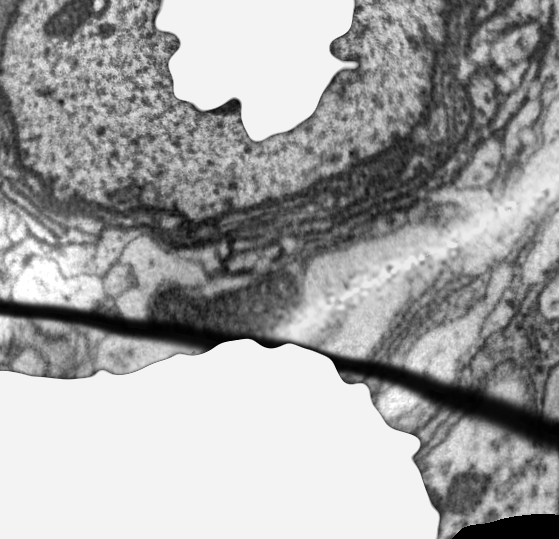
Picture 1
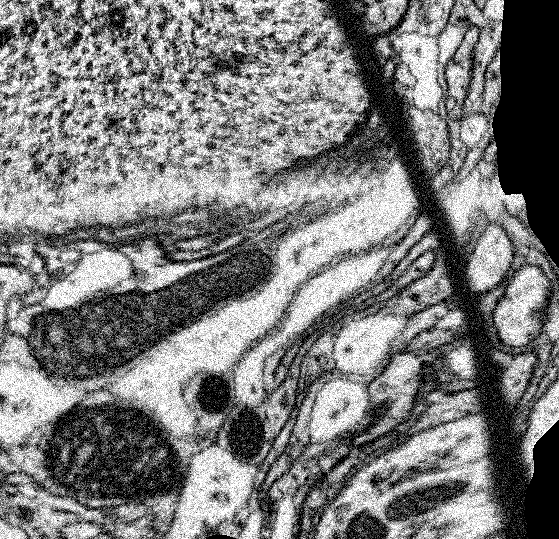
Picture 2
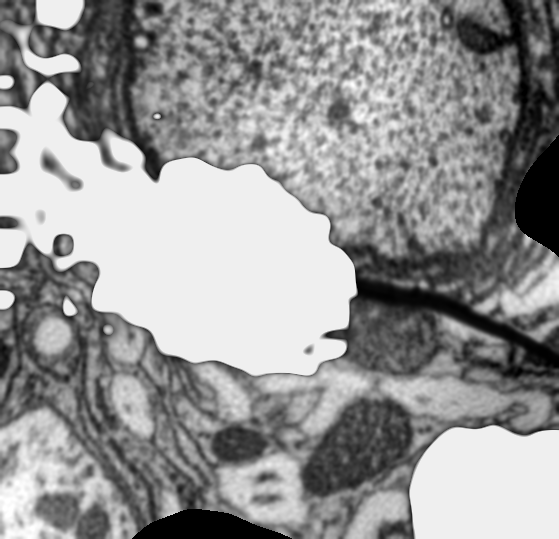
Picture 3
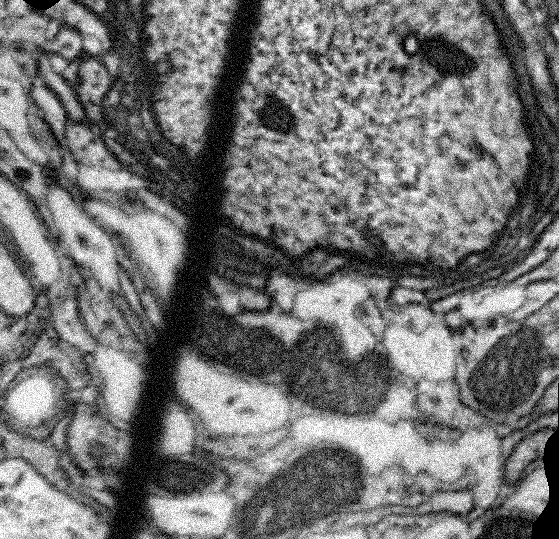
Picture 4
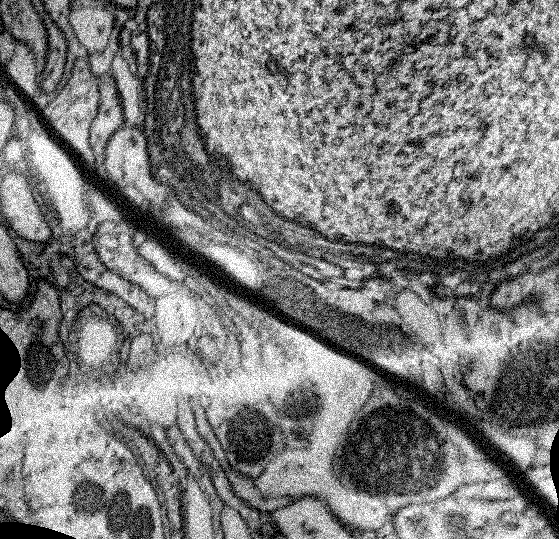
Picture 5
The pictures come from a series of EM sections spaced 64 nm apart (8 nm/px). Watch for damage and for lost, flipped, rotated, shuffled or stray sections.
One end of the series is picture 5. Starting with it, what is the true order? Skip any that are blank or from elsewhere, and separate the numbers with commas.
5, 2, 3, 4, 1

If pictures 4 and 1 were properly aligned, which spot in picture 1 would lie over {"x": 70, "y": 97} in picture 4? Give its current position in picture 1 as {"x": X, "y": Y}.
{"x": 500, "y": 109}

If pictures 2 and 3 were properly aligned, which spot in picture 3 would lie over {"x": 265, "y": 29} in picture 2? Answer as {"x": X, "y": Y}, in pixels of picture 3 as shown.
{"x": 243, "y": 41}

